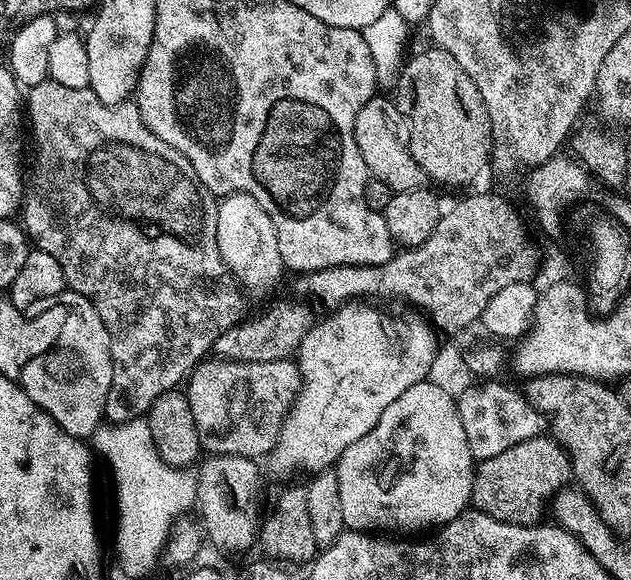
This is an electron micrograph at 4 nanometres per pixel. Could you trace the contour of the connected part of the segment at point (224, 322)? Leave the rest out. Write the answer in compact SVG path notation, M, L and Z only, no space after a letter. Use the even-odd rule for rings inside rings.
M48 79L39 82L39 86L28 89L27 124L28 127L29 124L33 127L33 140L37 143L37 157L33 160L33 169L30 172L28 169L19 209L19 223L25 229L26 236L31 238L34 245L39 246L47 254L51 254L51 258L55 258L59 262L59 266L63 266L66 285L70 289L74 288L79 294L78 297L92 302L107 330L109 349L113 359L113 389L109 391L105 399L103 416L111 424L122 424L128 420L144 417L148 413L149 407L155 402L155 398L159 398L165 392L174 391L180 385L177 383L180 380L182 383L189 373L210 355L213 343L219 338L219 334L223 334L242 319L243 313L241 311L245 308L246 300L241 285L237 283L237 279L234 278L233 273L230 272L229 267L225 265L219 254L217 220L211 220L211 218L207 220L203 238L197 232L193 236L193 240L189 240L187 212L193 212L195 198L193 198L191 186L181 178L183 170L179 166L171 168L169 164L165 164L165 154L153 152L151 148L143 150L145 152L143 156L149 156L145 170L141 170L141 166L113 166L107 160L89 160L91 150L95 146L99 146L103 140L117 136L115 134L115 120L119 120L119 118L133 118L133 116L125 116L125 114L119 116L115 110L107 110L107 102L99 102L99 98L95 98L95 94L89 87L68 88L67 86L59 86L59 82Z

